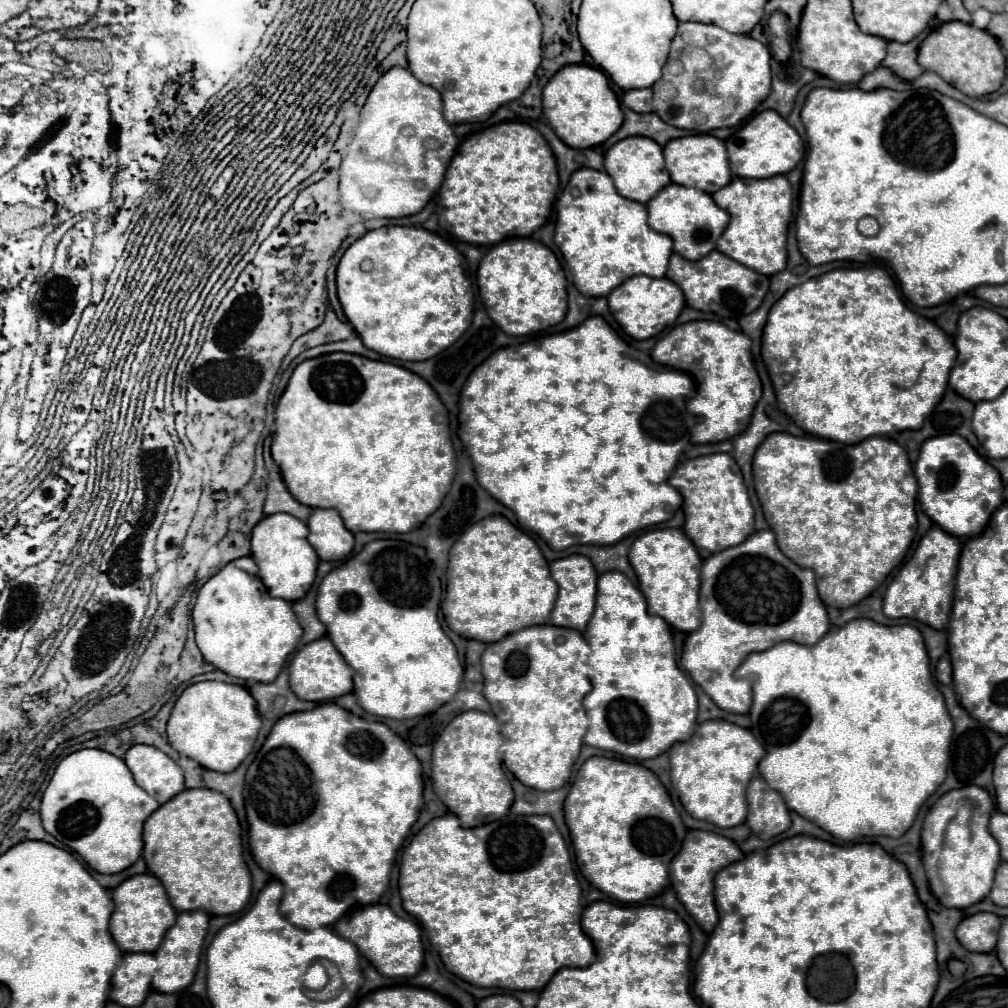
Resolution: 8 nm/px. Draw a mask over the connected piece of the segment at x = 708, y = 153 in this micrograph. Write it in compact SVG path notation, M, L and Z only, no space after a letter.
M692 134L692 136L670 140L664 146L664 160L672 182L682 186L696 186L708 194L714 194L716 190L720 190L732 180L726 146L720 138L712 134Z

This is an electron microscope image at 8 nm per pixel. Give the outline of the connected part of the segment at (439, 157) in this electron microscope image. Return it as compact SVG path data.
M394 66L376 82L362 108L356 136L340 166L340 202L346 210L374 218L402 218L416 214L441 187L456 148L458 138L442 116L440 94L432 86L418 82L408 68Z

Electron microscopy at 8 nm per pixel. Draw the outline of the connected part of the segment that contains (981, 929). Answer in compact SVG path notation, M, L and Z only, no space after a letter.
M978 912L956 926L956 938L968 952L992 952L1000 930L1000 918L990 912Z

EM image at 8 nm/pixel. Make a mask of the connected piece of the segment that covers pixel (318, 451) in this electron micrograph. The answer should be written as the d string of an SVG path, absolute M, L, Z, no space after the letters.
M332 352L318 358L300 362L292 378L276 404L276 432L272 436L272 458L280 466L284 482L296 500L308 504L310 508L334 508L342 514L342 520L350 532L410 532L418 528L444 500L456 472L456 454L450 440L448 410L440 402L432 386L418 374L382 360L370 360L358 354Z

